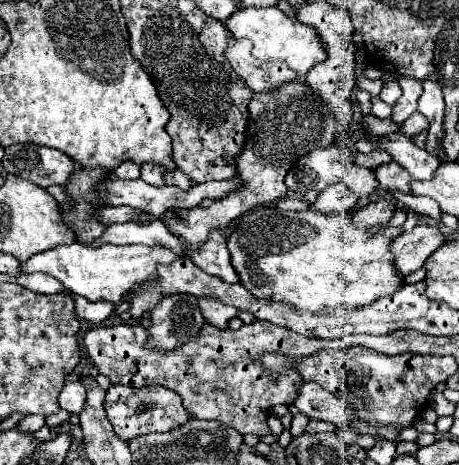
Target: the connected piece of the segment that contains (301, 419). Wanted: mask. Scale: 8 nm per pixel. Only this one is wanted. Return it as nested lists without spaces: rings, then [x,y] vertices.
[[[297,413],[295,417],[293,417],[293,423],[291,423],[291,435],[293,437],[297,437],[297,435],[301,435],[303,431],[305,431],[305,427],[307,427],[307,423],[309,423],[309,419],[303,415],[303,413]]]

